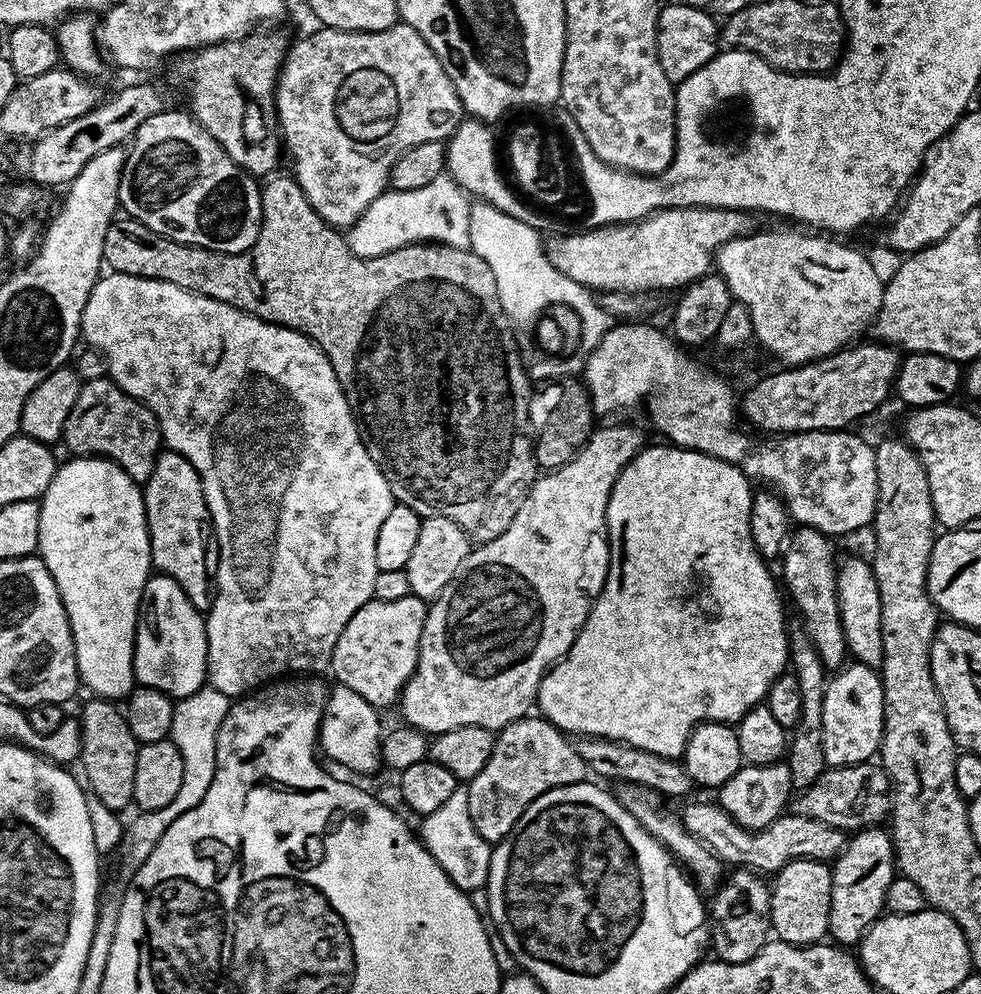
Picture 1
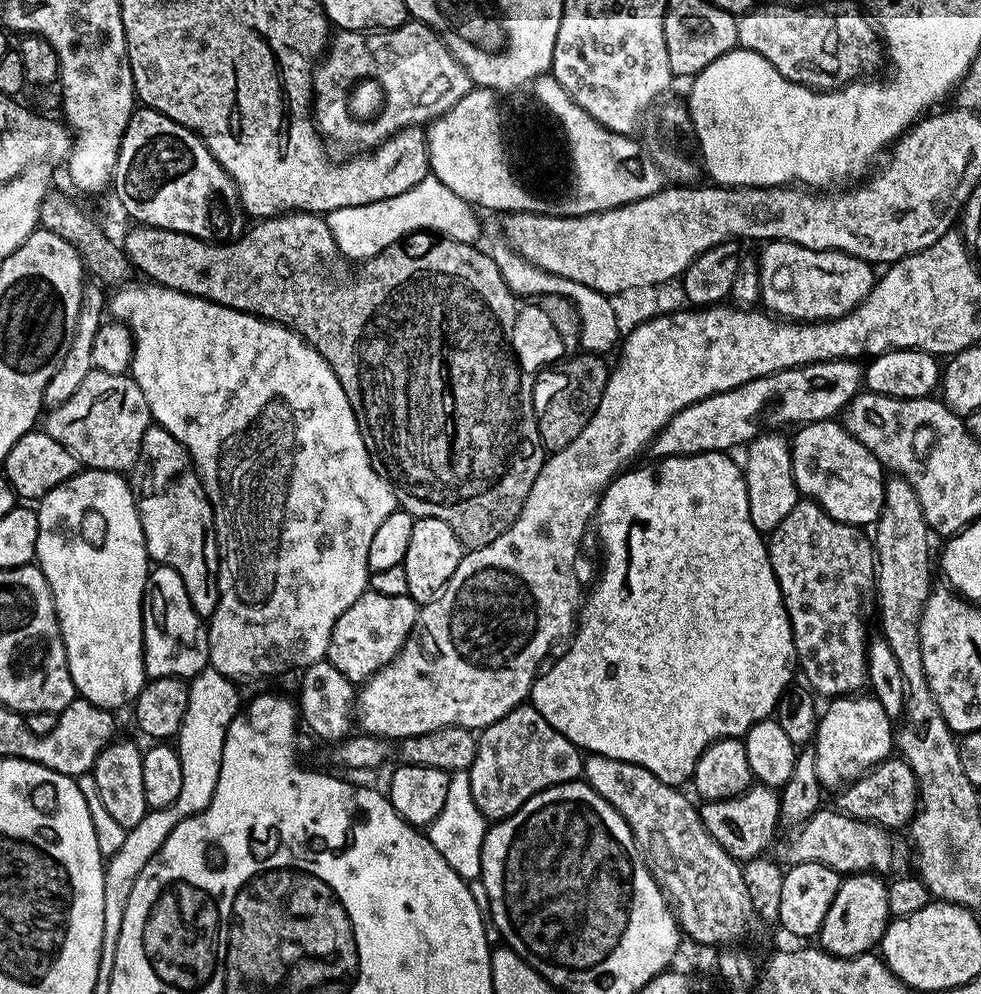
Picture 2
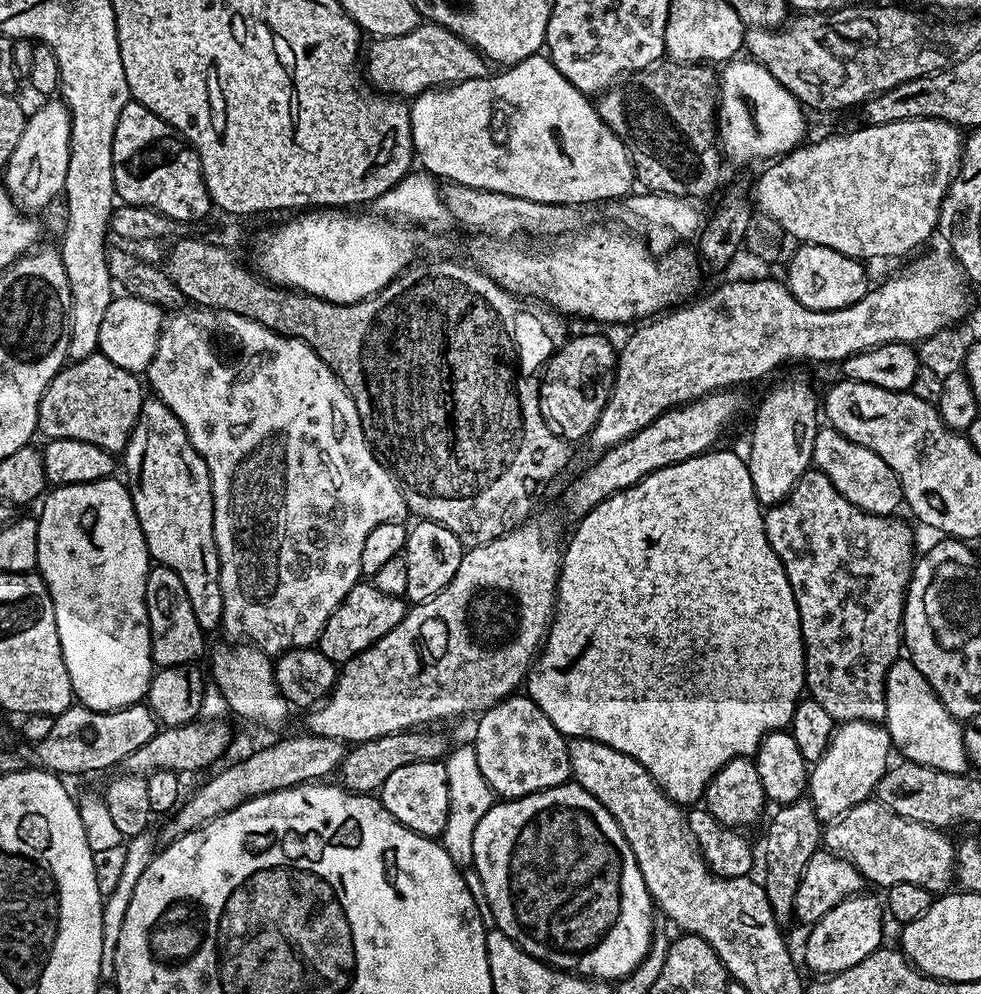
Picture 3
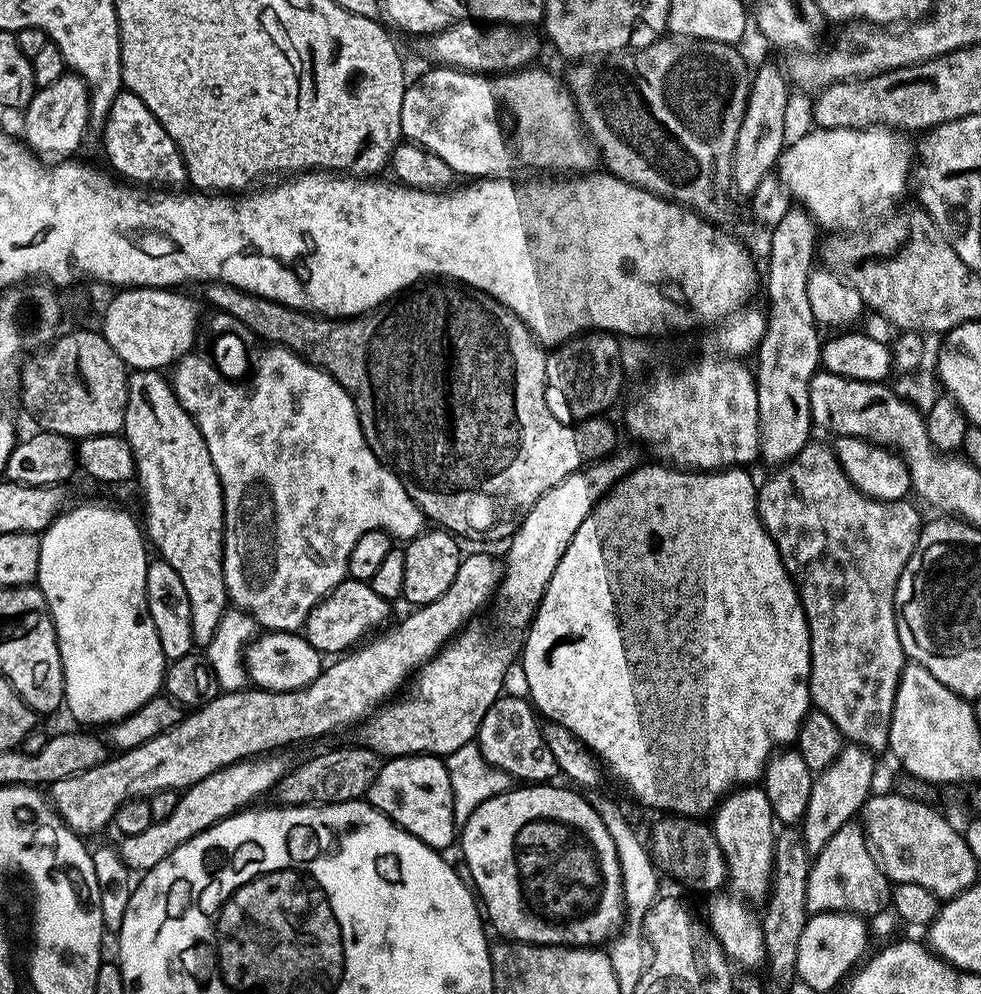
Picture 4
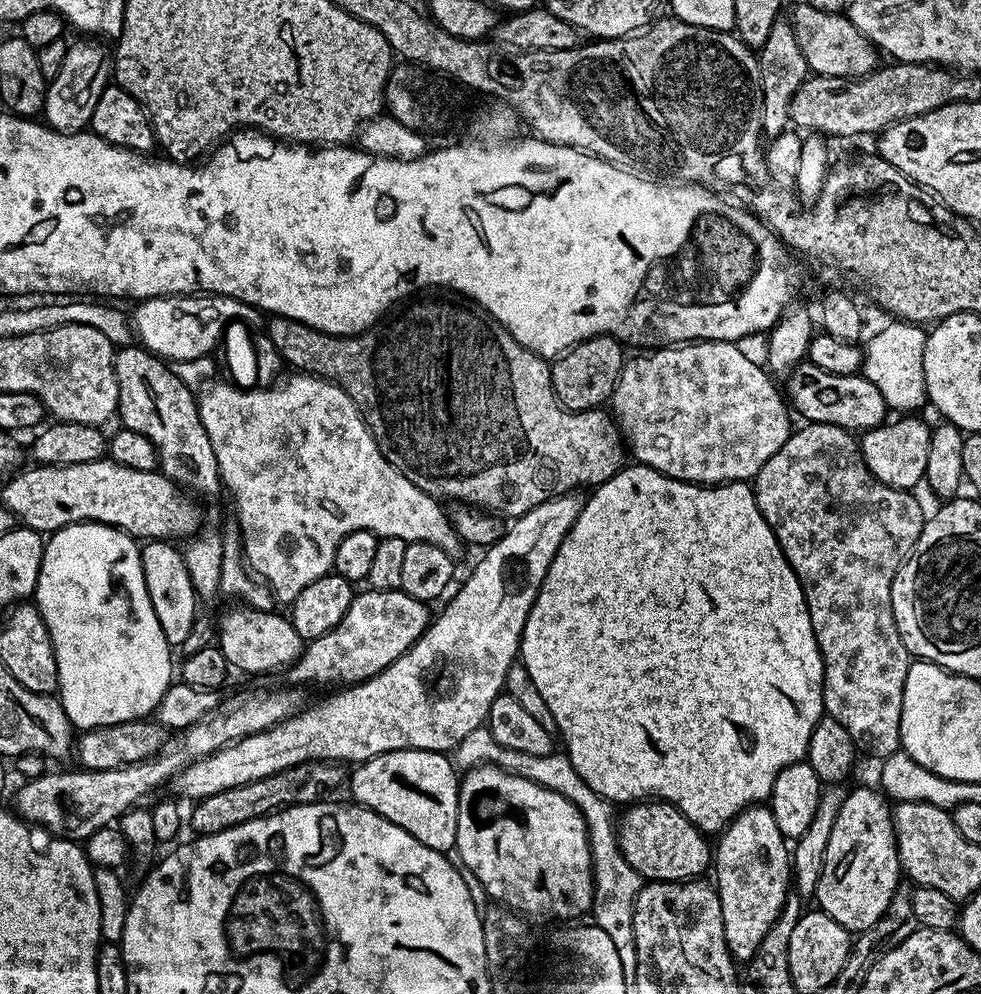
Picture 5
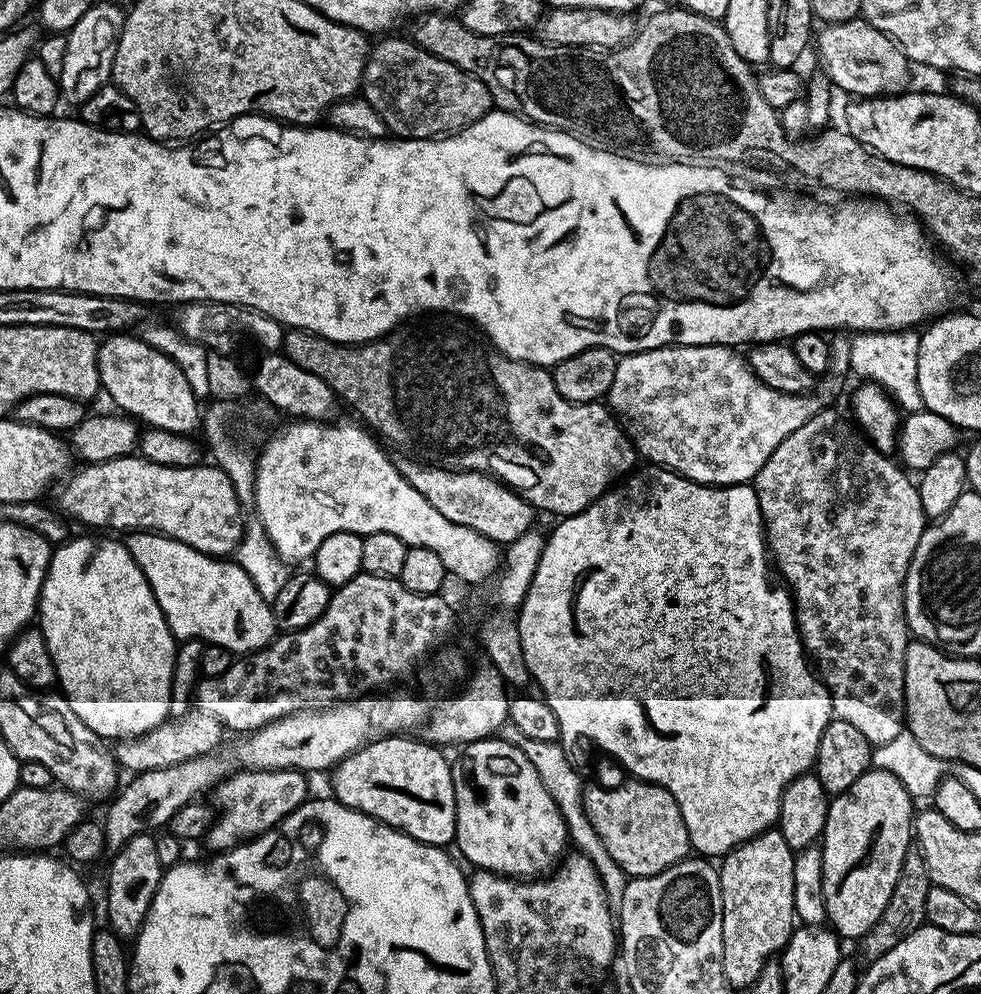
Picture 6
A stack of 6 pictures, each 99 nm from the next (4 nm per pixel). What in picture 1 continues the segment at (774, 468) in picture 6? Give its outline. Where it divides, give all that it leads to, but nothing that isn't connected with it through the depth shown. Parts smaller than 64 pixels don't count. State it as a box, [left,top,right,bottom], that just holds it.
[782,527,849,670]

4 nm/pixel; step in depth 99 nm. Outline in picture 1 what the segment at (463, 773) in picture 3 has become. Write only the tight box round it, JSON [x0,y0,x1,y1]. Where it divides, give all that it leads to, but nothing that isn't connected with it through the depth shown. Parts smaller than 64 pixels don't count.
[418,786,493,894]

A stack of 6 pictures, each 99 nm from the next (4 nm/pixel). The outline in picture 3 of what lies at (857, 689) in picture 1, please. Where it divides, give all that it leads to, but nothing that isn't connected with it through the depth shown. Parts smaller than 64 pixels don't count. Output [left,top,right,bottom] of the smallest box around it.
[807,720,894,825]

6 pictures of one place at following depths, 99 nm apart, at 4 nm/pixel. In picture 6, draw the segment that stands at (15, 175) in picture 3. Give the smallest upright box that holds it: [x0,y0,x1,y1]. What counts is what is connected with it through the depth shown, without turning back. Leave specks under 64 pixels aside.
[58,2,125,106]

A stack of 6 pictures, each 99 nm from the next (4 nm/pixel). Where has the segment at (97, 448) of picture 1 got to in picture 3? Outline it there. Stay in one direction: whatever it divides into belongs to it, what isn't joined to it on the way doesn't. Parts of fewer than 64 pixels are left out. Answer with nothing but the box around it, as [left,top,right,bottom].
[38,351,146,454]

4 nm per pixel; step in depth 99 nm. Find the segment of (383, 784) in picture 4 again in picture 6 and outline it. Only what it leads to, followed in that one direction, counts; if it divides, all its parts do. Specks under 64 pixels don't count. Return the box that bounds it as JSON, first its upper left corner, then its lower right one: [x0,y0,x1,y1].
[331,734,456,846]

